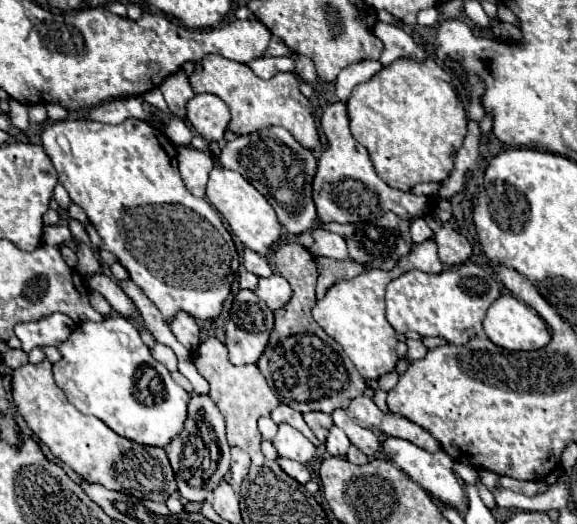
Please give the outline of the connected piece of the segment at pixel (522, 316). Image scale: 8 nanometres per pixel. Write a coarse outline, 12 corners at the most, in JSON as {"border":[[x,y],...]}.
{"border":[[501,295],[483,329],[509,351],[551,341],[547,323],[527,303]]}

